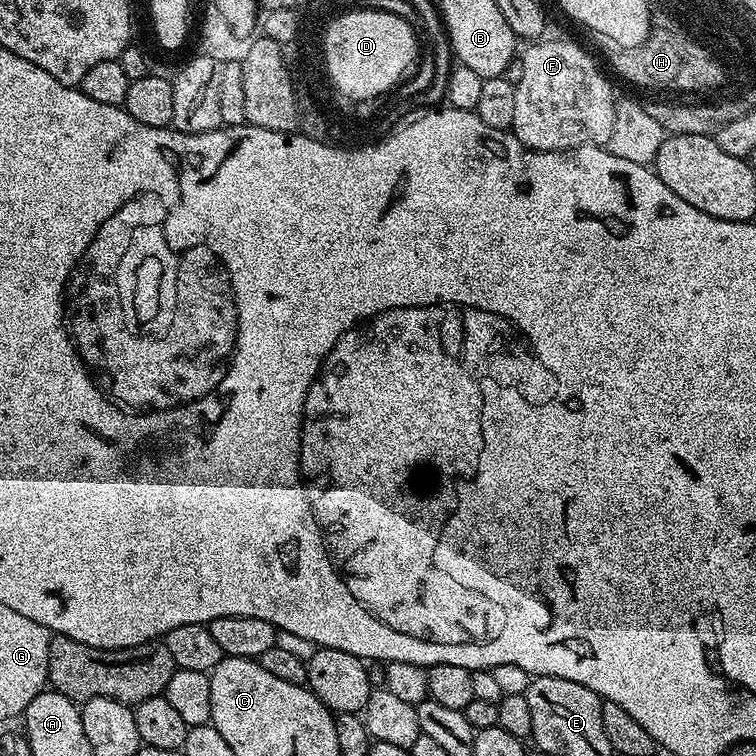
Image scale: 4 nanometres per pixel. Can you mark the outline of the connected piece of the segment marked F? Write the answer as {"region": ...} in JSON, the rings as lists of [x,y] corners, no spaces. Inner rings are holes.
{"region":[[[542,38],[521,51],[520,78],[515,81],[511,132],[525,148],[552,152],[580,145],[606,146],[614,128],[616,94],[593,58],[570,40]]]}

